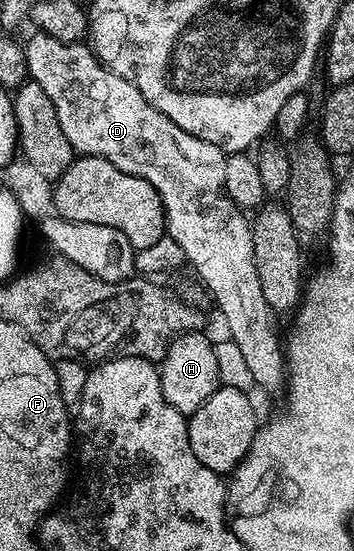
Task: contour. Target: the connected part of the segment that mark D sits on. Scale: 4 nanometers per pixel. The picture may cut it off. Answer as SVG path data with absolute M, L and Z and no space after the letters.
M34 33L30 40L25 41L24 48L29 78L40 85L40 89L48 93L52 105L56 105L60 129L64 129L64 137L68 137L75 152L79 156L95 155L104 161L112 161L116 169L146 179L156 188L162 199L162 207L166 210L166 235L182 247L186 263L190 267L194 266L195 273L210 290L219 313L226 318L229 338L234 340L245 356L255 388L281 392L288 383L284 343L280 335L278 339L278 331L274 328L275 312L270 310L268 301L264 301L264 289L260 289L252 245L254 228L251 220L247 212L237 207L226 192L224 165L227 152L208 141L192 137L192 133L184 133L176 121L164 117L164 113L155 109L134 83L124 81L124 77L109 71L89 46L61 43L51 35Z

